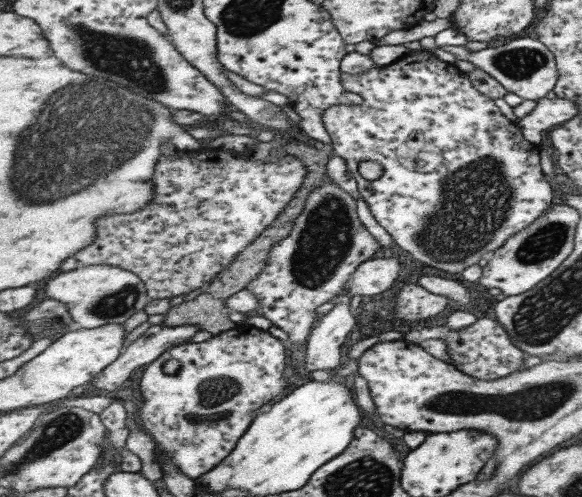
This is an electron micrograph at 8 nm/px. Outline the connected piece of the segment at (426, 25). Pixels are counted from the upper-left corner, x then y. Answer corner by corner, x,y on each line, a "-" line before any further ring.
435,18
433,21
419,21
416,25
398,31
390,31
384,39
380,39
375,46
400,45
419,40
423,37
434,37
446,28
450,28
453,22
450,18

